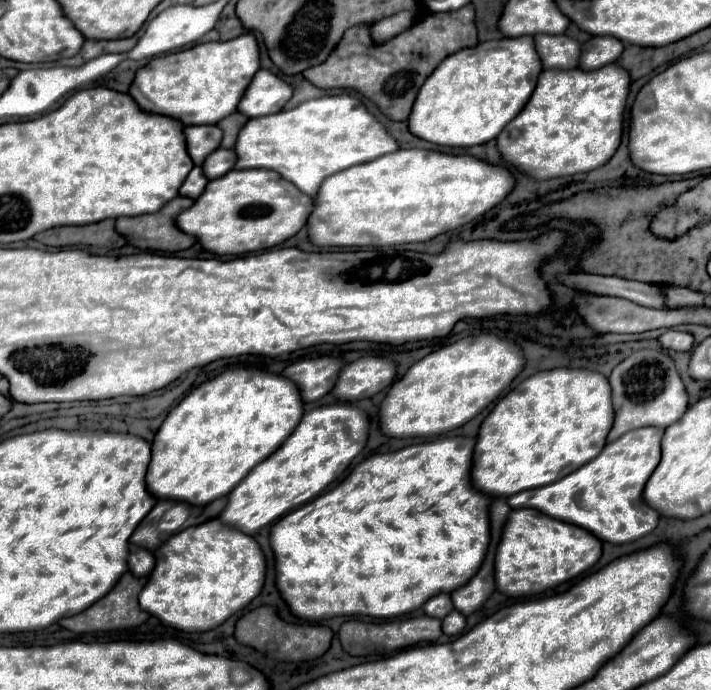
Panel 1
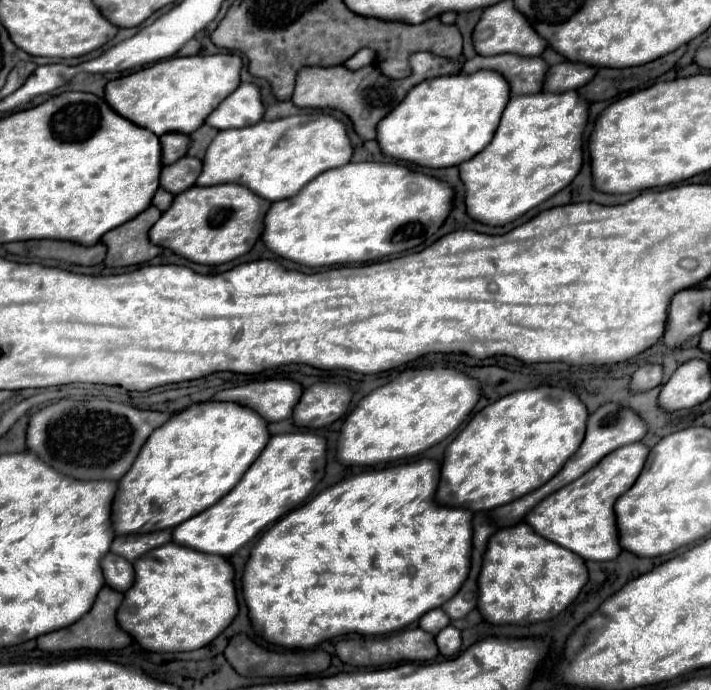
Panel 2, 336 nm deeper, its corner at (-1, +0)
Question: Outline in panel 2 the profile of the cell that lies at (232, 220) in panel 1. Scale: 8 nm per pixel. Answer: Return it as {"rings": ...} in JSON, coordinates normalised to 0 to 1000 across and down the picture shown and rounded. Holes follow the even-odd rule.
{"rings":[[[273,268],[250,280],[236,306],[214,329],[214,352],[284,384],[321,381],[349,367],[368,338],[368,317],[380,291],[340,268]]]}

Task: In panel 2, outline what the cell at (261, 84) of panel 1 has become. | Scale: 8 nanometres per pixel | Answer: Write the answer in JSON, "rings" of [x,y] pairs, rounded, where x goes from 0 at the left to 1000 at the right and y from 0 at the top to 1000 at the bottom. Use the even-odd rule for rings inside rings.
{"rings":[[[340,120],[295,170],[290,170],[290,181],[304,187],[323,184],[349,184],[360,181],[371,170],[371,152],[366,146],[366,129],[357,120]]]}

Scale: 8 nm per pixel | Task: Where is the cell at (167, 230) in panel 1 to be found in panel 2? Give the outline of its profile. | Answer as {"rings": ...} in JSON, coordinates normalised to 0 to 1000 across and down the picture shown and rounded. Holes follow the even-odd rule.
{"rings":[[[211,297],[205,306],[200,306],[194,314],[183,317],[180,323],[158,332],[143,343],[143,352],[152,358],[149,367],[149,384],[152,387],[180,387],[180,384],[197,384],[219,370],[225,370],[225,358],[214,355],[208,346],[208,335],[222,320],[228,309]]]}

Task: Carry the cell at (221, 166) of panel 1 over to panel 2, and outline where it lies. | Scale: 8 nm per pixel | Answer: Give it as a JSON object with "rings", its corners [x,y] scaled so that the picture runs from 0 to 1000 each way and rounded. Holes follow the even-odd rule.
{"rings":[[[256,228],[245,239],[231,239],[225,251],[225,271],[242,283],[250,283],[276,265],[284,248],[284,233],[273,228]]]}

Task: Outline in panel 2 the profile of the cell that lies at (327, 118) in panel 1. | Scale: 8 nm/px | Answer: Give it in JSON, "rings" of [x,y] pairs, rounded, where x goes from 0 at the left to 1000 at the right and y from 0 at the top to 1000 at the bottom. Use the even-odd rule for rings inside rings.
{"rings":[[[456,164],[414,167],[388,175],[366,175],[340,187],[315,187],[293,210],[284,230],[278,268],[338,265],[380,291],[416,283],[450,251],[492,233],[495,213],[484,181]]]}

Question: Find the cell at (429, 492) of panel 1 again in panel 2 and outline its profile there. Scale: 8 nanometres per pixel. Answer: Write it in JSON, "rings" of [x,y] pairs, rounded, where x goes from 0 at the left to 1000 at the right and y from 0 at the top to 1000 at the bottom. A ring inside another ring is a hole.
{"rings":[[[591,665],[588,671],[551,671],[543,680],[526,680],[512,683],[506,688],[489,691],[456,712],[450,712],[444,720],[439,720],[425,735],[408,741],[402,749],[388,755],[377,770],[368,772],[363,781],[363,790],[357,790],[340,830],[340,862],[349,880],[352,906],[371,929],[405,941],[436,941],[453,929],[461,929],[467,923],[489,920],[489,917],[506,917],[506,920],[540,920],[551,917],[557,912],[574,909],[577,903],[588,900],[596,888],[605,883],[619,880],[627,874],[658,836],[661,828],[661,799],[664,799],[664,741],[655,738],[639,738],[639,735],[622,735],[610,726],[613,703],[619,691],[619,677],[613,668]]]}

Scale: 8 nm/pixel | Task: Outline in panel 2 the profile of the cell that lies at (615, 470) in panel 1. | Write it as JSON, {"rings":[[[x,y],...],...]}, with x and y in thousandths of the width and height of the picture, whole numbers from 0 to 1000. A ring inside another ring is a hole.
{"rings":[[[886,642],[852,659],[841,674],[824,683],[810,697],[785,709],[762,726],[762,778],[785,787],[793,796],[816,804],[821,813],[858,813],[872,804],[869,770],[864,752],[864,729],[880,714],[900,688],[911,648],[906,642]]]}

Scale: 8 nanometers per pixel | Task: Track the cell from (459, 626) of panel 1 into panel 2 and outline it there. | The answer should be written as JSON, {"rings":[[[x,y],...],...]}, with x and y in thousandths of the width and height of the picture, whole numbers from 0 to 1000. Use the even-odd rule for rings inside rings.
{"rings":[[[630,906],[627,912],[622,912],[616,920],[613,920],[613,932],[619,938],[619,946],[624,952],[639,952],[644,943],[647,943],[647,935],[650,935],[650,923],[647,923],[647,914],[636,906]]]}

